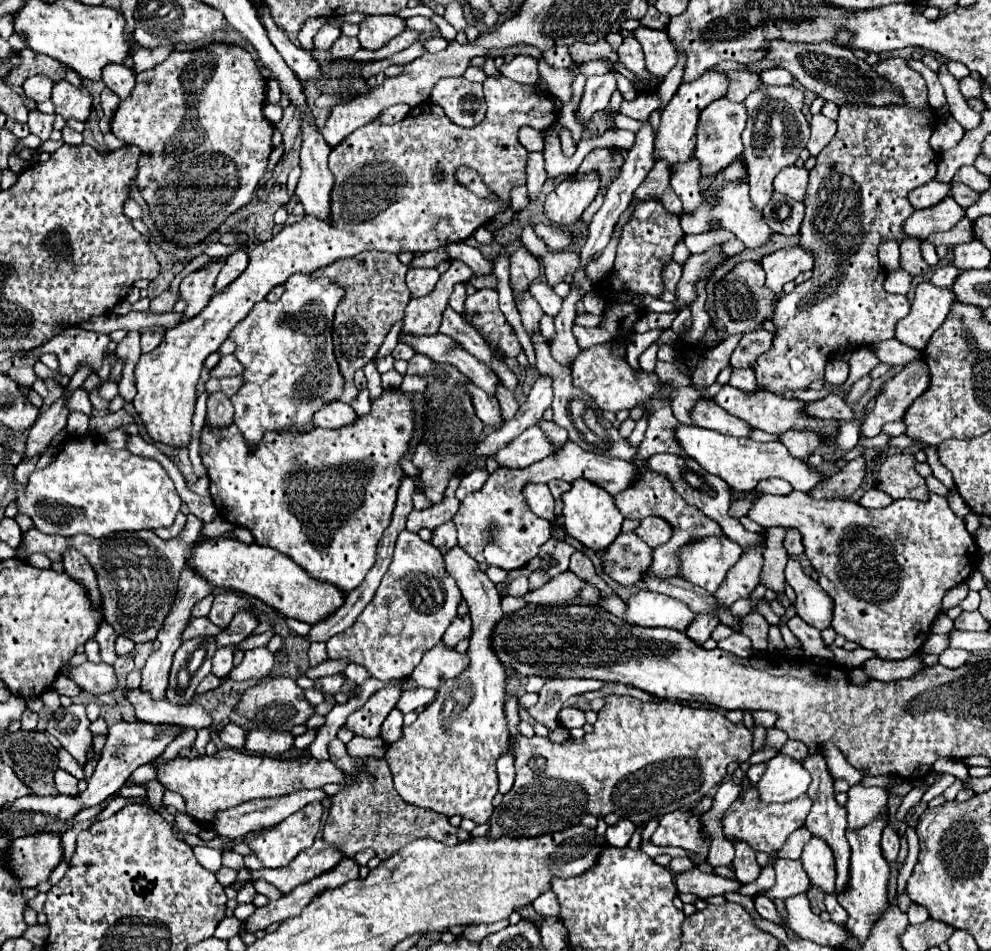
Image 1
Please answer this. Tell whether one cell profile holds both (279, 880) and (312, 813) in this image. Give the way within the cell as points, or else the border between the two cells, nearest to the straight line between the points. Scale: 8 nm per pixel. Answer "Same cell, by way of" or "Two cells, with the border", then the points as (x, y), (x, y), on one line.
Two cells, with the border (277, 869), (289, 866), (289, 864), (302, 851), (305, 851), (307, 848), (310, 848), (313, 845), (313, 842), (316, 840), (316, 837), (320, 835)

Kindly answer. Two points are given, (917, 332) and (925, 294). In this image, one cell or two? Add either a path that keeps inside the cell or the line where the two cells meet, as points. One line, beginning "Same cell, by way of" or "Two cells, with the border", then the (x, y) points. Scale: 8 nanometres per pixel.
Same cell, by way of (924, 313)

